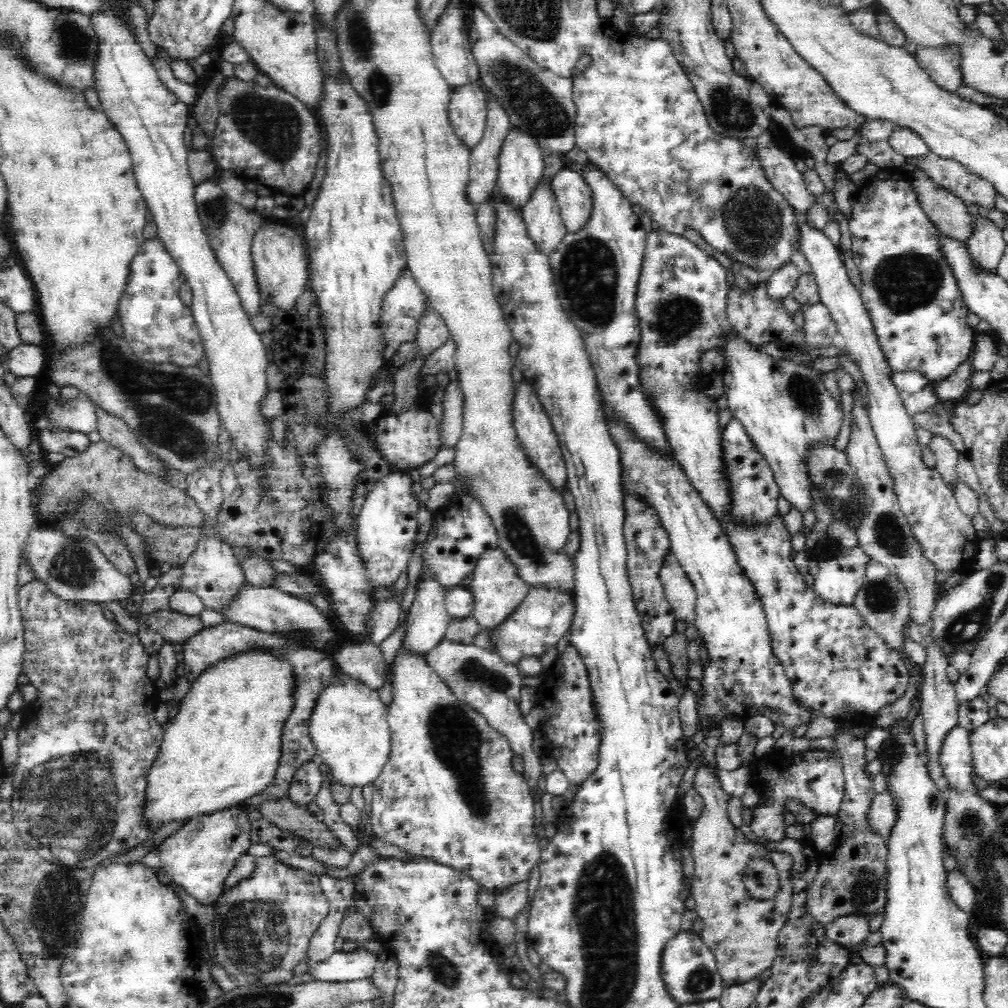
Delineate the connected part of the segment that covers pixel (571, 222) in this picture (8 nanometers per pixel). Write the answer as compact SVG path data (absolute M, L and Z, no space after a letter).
M568 167L548 182L559 204L561 219L568 233L584 228L593 210L592 189L582 176Z

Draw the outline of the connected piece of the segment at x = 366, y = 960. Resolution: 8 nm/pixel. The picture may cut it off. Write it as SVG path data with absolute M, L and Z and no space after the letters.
M360 950L354 953L334 952L328 960L316 963L309 972L314 981L322 983L353 982L372 977L381 957Z

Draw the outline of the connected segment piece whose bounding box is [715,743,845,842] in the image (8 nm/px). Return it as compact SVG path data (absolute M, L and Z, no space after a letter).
M719 744L715 750L715 759L722 770L734 770L740 765L752 767L751 786L759 790L760 798L753 807L749 826L750 832L762 842L776 842L786 837L786 824L783 821L786 800L800 800L811 808L816 816L834 817L840 808L845 785L843 765L832 760L822 749L809 749L790 757L773 750L761 758L755 757L750 762L741 762L737 757L736 744Z

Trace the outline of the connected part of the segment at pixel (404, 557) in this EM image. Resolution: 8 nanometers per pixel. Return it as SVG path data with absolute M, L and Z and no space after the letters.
M392 471L376 480L360 510L357 523L360 549L367 562L368 574L379 587L394 585L411 560L412 545L419 532L420 500L414 495L415 488L416 484L408 472Z

